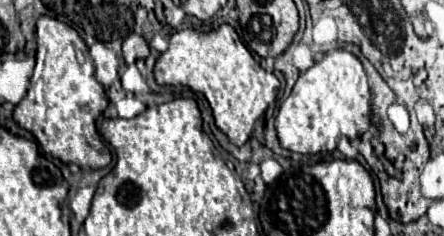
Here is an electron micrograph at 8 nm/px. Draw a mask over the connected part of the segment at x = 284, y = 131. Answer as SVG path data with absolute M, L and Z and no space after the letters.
M334 50L300 74L292 94L280 104L276 132L282 148L298 154L332 152L340 138L360 138L370 128L370 88L360 60L346 52Z

